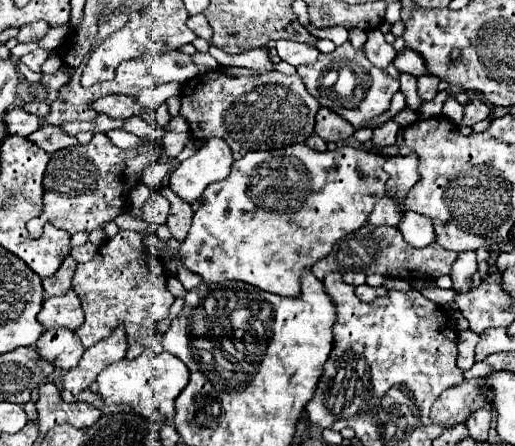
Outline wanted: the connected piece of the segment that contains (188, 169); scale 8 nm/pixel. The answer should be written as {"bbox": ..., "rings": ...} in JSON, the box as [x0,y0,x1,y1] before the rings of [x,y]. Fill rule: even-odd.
{"bbox":[169,138,233,202],"rings":[[[221,138],[199,142],[197,152],[183,160],[171,174],[169,186],[185,202],[195,202],[201,198],[203,190],[229,176],[233,164],[231,148]]]}

